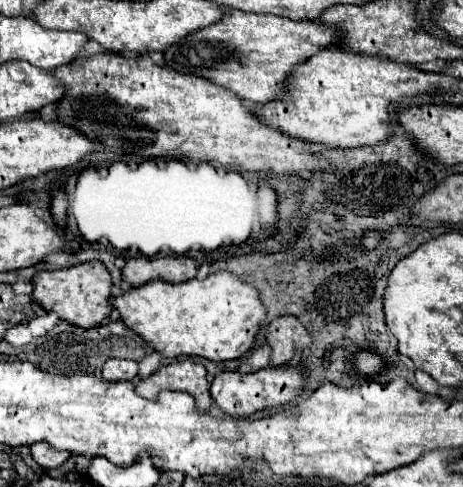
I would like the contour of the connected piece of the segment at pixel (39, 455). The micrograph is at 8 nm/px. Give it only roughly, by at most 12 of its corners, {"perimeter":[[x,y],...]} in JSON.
{"perimeter":[[34,443],[32,457],[44,469],[56,469],[70,451],[48,443]]}

